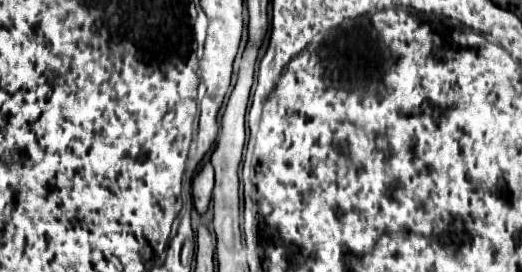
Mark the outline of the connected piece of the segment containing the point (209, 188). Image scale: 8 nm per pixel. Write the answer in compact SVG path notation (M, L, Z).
M205 164L203 170L193 180L193 200L195 200L195 208L197 208L199 216L203 216L207 212L207 206L213 196L213 182L215 182L213 180L213 166Z

